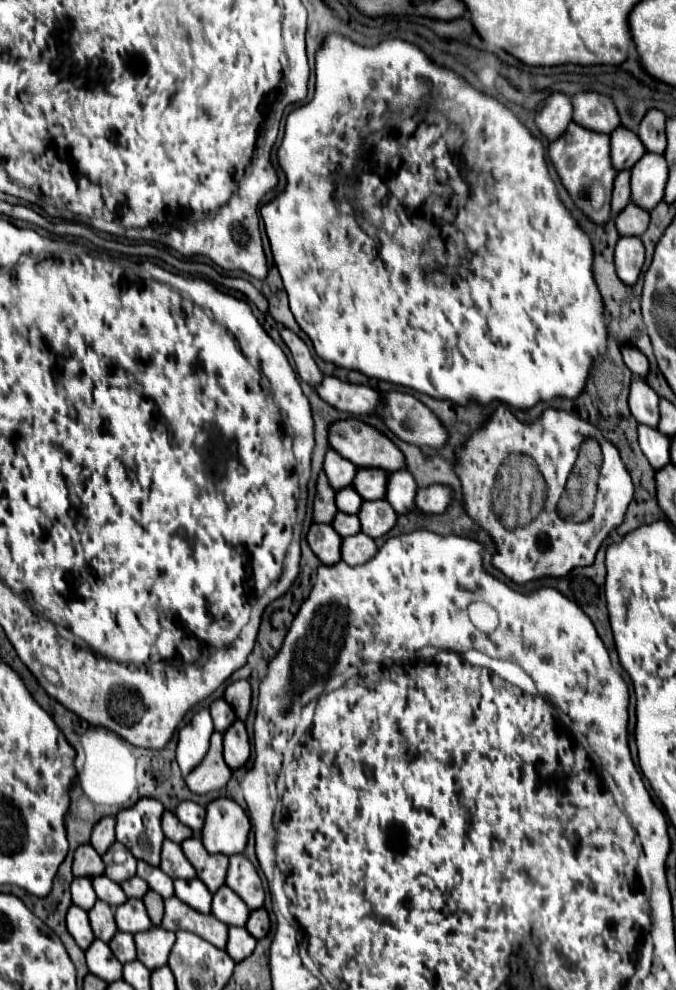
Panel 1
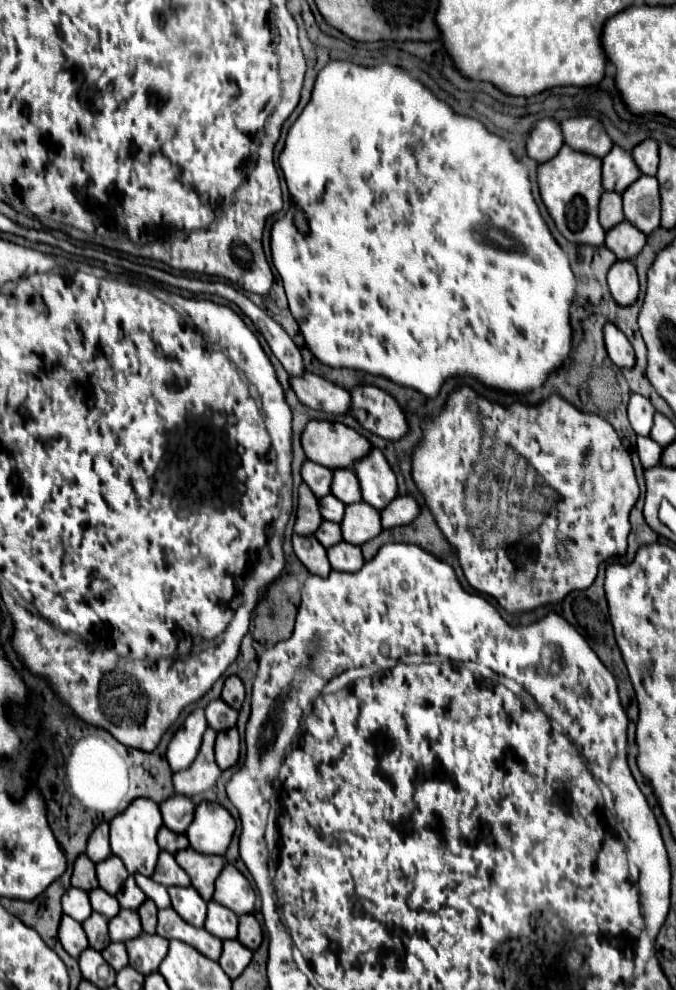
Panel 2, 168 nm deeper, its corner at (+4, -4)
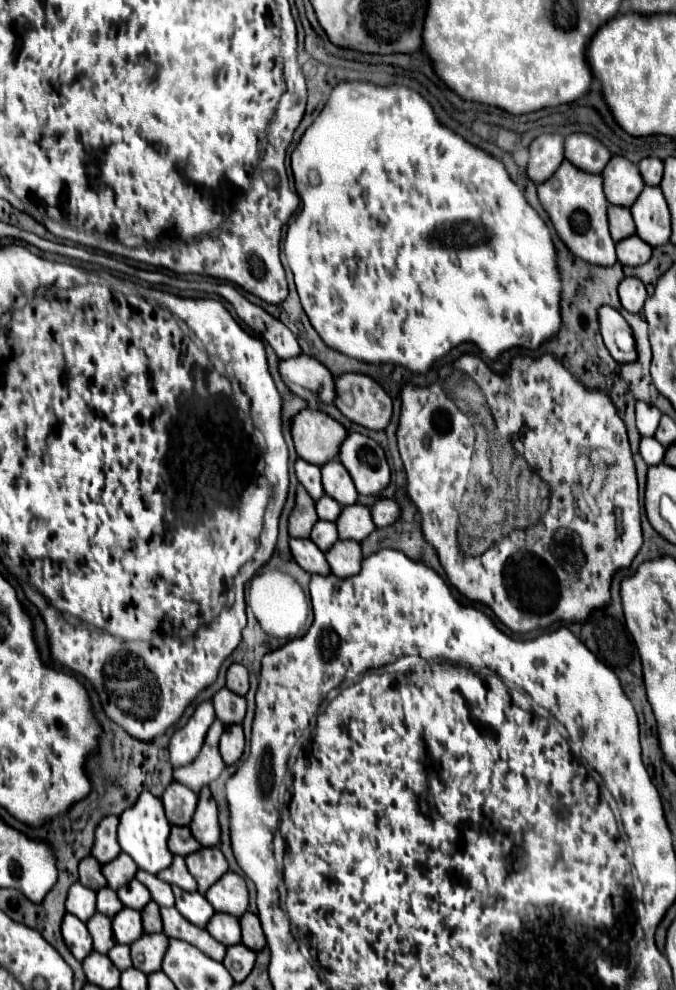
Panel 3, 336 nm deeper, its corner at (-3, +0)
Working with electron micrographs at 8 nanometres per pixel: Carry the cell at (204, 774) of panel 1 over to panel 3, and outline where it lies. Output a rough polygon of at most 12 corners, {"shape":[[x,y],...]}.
{"shape":[[214,720],[206,742],[188,766],[174,780],[200,792],[224,770],[218,742],[224,732]]}

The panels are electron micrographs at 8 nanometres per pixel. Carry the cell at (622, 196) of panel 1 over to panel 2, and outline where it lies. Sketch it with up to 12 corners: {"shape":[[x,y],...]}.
{"shape":[[603,192],[599,224],[611,230],[623,220],[621,196]]}

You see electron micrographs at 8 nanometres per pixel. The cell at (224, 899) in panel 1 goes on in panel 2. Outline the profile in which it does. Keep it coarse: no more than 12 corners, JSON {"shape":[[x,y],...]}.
{"shape":[[211,900],[205,930],[237,938],[237,914]]}

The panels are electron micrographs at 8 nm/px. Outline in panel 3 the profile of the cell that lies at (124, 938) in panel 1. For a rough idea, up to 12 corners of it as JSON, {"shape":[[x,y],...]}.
{"shape":[[116,944],[108,958],[118,970],[132,966],[130,946]]}

